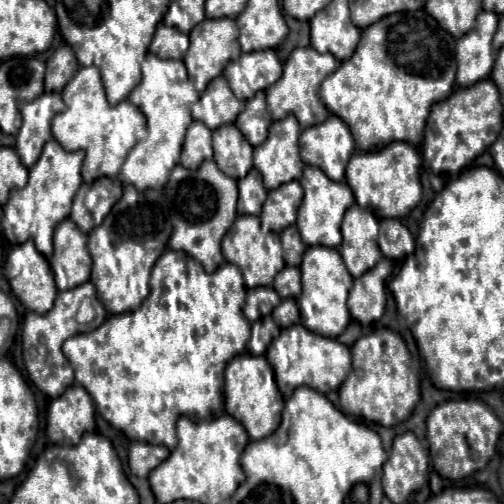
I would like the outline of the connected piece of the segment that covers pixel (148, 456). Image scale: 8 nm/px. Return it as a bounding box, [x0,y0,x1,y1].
[128,442,170,478]

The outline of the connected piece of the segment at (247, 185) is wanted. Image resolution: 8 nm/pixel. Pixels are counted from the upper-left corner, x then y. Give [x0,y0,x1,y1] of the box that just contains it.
[238,168,268,216]

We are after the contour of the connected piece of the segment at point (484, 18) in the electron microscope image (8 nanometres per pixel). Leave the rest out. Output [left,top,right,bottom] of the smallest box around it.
[456,12,498,88]

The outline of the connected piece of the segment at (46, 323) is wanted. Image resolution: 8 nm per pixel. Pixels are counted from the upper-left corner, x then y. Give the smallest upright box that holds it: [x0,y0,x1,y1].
[22,282,106,398]

